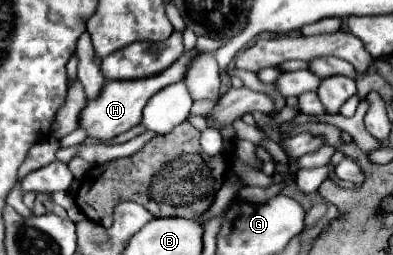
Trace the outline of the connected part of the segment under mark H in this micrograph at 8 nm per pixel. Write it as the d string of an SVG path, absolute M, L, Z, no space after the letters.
M197 50L193 52L187 52L183 54L173 66L169 66L165 72L157 74L157 76L151 76L151 78L143 78L143 80L121 80L121 82L107 82L101 90L101 94L93 100L87 100L85 108L81 110L79 114L79 128L83 128L87 132L87 138L95 138L95 140L111 140L127 130L131 130L133 126L139 124L141 120L141 112L143 112L143 106L147 104L147 100L159 92L161 88L173 84L173 82L179 82L183 80L185 76L185 70L187 70L187 64L189 60L197 54Z

